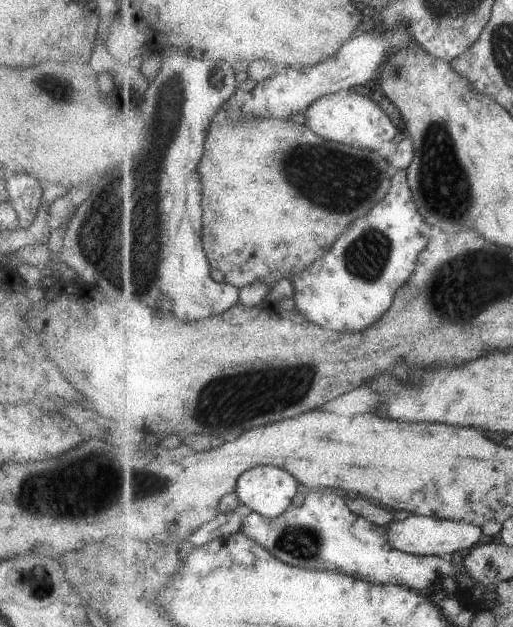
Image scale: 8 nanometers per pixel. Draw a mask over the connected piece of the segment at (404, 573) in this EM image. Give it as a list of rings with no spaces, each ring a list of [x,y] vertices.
[[[318,489],[306,495],[299,507],[290,506],[281,516],[264,517],[250,512],[241,532],[254,538],[278,559],[294,567],[307,570],[336,571],[377,584],[396,584],[425,593],[434,578],[451,577],[459,585],[465,604],[472,606],[475,597],[482,597],[484,585],[478,585],[463,567],[451,563],[443,556],[420,556],[394,549],[390,545],[386,527],[374,525],[365,517],[357,516],[347,501],[332,493],[331,489]]]

